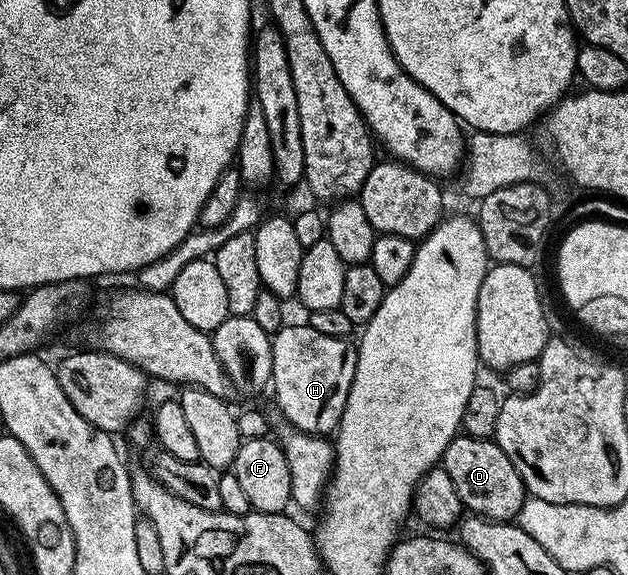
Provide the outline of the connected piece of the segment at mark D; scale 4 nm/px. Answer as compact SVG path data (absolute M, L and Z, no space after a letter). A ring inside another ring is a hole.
M459 435L454 437L444 451L440 467L448 471L452 484L456 486L456 495L460 495L463 510L475 517L486 517L489 521L513 522L528 496L526 485L520 479L512 459L493 439L476 439Z

